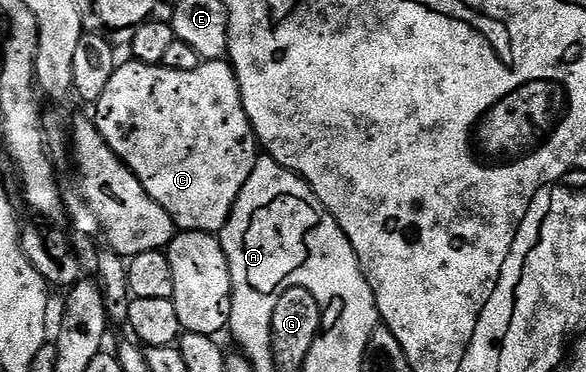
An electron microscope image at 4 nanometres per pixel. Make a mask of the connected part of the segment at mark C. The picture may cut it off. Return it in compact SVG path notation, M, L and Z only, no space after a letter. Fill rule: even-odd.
M127 60L124 66L123 63L116 65L113 76L109 76L109 84L105 84L105 92L101 92L99 99L93 103L93 110L95 110L95 114L93 113L94 124L101 132L101 136L105 136L109 148L113 148L113 152L117 152L117 156L131 169L133 176L137 176L137 180L141 180L145 192L149 192L149 196L153 196L153 200L157 200L157 204L161 204L161 208L165 208L165 212L169 212L169 216L175 221L176 227L180 231L200 230L206 234L215 234L222 230L224 224L229 220L231 209L245 180L249 180L249 172L253 172L257 157L255 129L251 127L251 121L243 107L241 88L230 61L203 60L200 61L197 68L193 68L193 72L173 72L162 64L150 66L144 62Z

